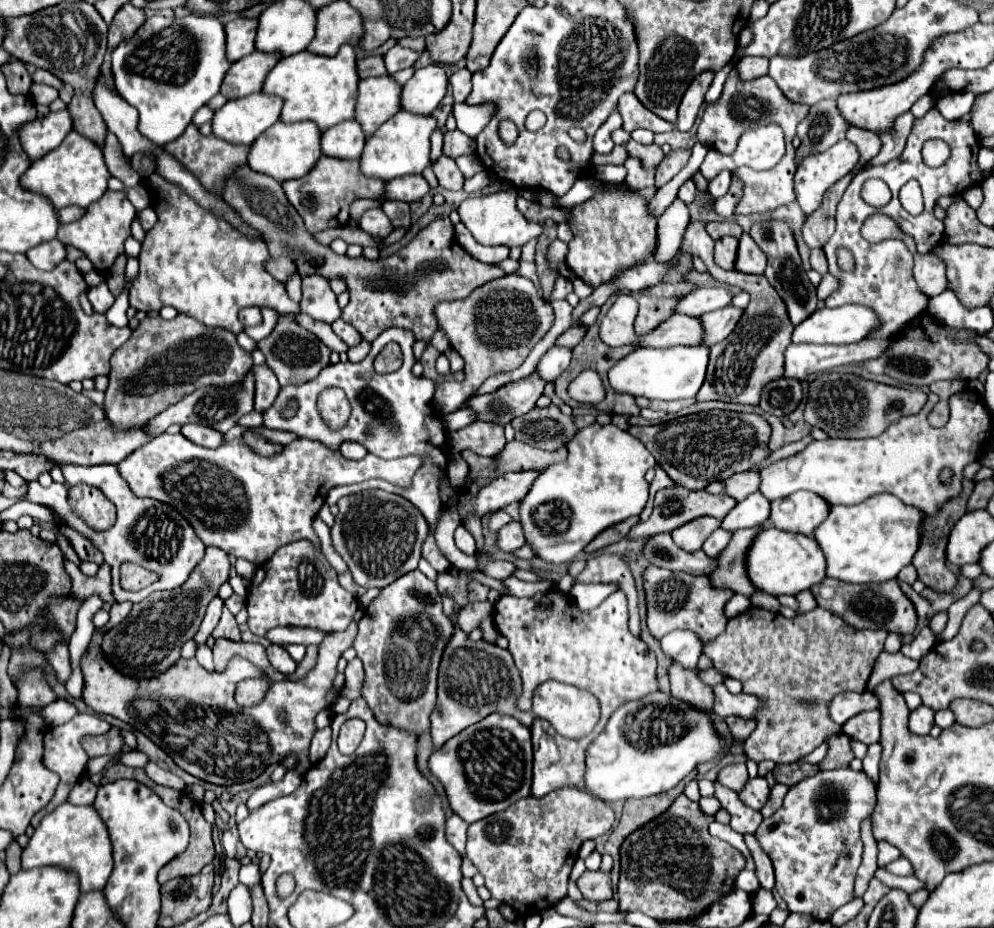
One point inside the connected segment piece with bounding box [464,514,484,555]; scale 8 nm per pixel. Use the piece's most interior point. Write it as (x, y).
(473, 523)

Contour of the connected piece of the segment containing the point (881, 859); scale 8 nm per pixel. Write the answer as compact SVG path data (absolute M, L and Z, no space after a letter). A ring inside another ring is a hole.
M886 841L878 843L878 865L886 865L886 863L898 859L898 857L900 857L900 851L896 847L892 847Z

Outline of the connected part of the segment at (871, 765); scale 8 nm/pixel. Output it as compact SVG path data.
M876 743L876 745L868 745L868 753L866 753L866 757L862 759L864 771L868 773L868 777L870 777L874 783L878 781L878 763L880 763L880 753L882 753L880 743Z

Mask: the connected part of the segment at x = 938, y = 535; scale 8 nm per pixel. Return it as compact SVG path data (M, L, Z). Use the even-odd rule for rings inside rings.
M964 479L964 489L962 489L962 495L958 495L956 499L950 499L936 517L926 517L924 519L924 529L922 529L922 543L920 543L920 549L918 553L914 555L912 559L912 565L916 567L918 571L918 579L930 587L932 591L936 593L950 593L954 587L956 587L956 575L948 569L946 565L946 543L948 543L948 535L952 531L952 527L958 523L958 519L966 513L966 501L970 497L974 489L974 481L968 481Z

